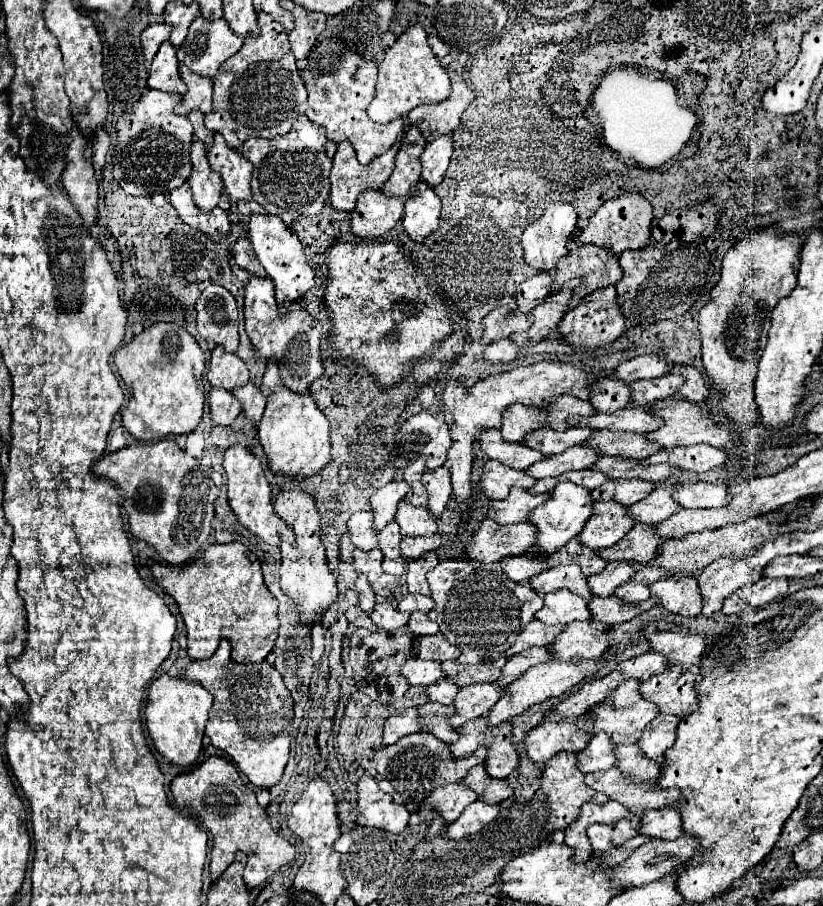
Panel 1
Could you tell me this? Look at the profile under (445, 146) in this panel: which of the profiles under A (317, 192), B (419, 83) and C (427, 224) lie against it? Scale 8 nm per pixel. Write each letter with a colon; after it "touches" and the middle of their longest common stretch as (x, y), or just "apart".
A: apart
B: apart
C: touches (427, 184)

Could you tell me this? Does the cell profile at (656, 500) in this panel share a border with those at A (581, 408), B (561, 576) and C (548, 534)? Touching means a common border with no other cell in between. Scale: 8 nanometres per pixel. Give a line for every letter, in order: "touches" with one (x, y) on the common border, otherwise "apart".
A: apart
B: apart
C: apart

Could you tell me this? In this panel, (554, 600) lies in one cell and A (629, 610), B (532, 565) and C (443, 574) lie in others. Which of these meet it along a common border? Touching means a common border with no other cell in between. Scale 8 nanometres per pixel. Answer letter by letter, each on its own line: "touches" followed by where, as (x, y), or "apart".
A: touches (589, 610)
B: apart
C: touches (541, 608)

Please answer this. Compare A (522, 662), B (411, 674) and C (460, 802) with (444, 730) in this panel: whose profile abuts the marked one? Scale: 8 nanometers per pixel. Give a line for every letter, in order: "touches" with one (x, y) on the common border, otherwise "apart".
A: apart
B: apart
C: apart

